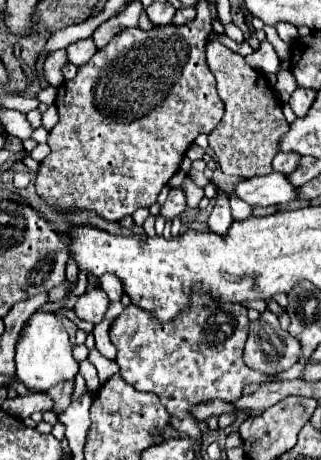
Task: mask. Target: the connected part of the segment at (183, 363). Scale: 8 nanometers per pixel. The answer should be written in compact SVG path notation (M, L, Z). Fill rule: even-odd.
M196 296L196 300L192 300L192 308L188 308L188 312L182 312L180 316L176 316L176 320L170 320L168 324L152 320L152 316L148 316L148 310L130 304L116 318L116 324L110 330L110 340L118 348L116 364L120 366L120 374L124 376L124 380L132 384L136 390L154 392L172 416L188 418L190 408L194 408L200 402L208 402L214 398L236 402L242 396L242 388L246 384L266 382L266 374L250 370L242 360L248 324L250 320L242 304L208 304L204 296Z

